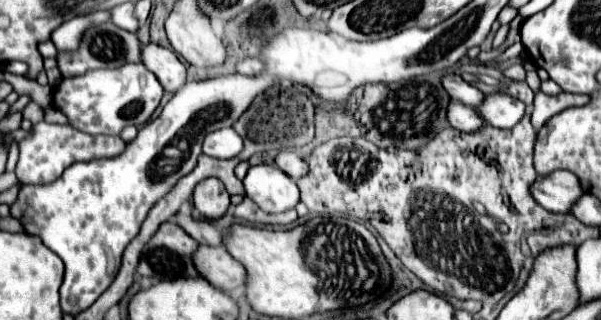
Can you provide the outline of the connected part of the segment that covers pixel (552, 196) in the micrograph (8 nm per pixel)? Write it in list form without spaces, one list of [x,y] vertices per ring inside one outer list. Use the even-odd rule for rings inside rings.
[[[554,171],[534,183],[532,195],[536,203],[552,213],[572,213],[572,207],[576,199],[584,195],[584,189],[580,187],[580,179],[576,179],[570,171]]]

